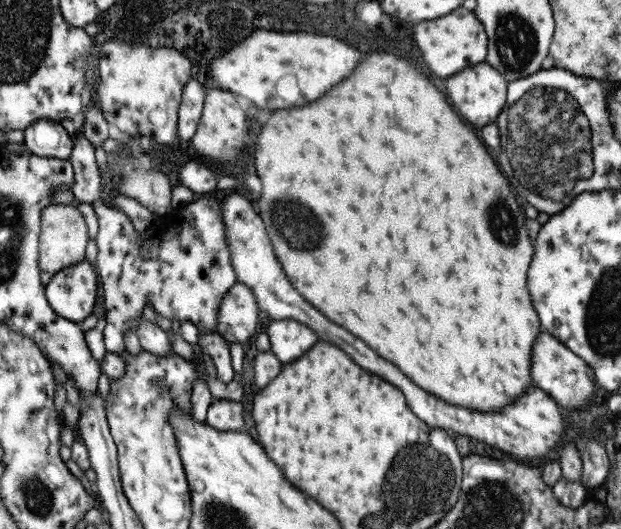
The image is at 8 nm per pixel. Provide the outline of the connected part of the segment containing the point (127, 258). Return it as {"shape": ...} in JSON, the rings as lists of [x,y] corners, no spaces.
{"shape":[[[215,197],[192,200],[187,204],[187,225],[154,221],[143,232],[137,232],[129,218],[118,208],[109,208],[99,200],[92,201],[95,217],[97,217],[97,258],[93,262],[96,274],[101,279],[106,323],[102,329],[104,348],[109,353],[121,354],[124,351],[123,336],[129,331],[129,319],[141,317],[145,301],[151,303],[156,313],[168,320],[176,319],[180,323],[189,321],[195,325],[198,337],[203,333],[216,332],[217,306],[227,289],[236,281],[233,271],[229,246],[224,238],[224,225],[221,221],[219,201]]]}

